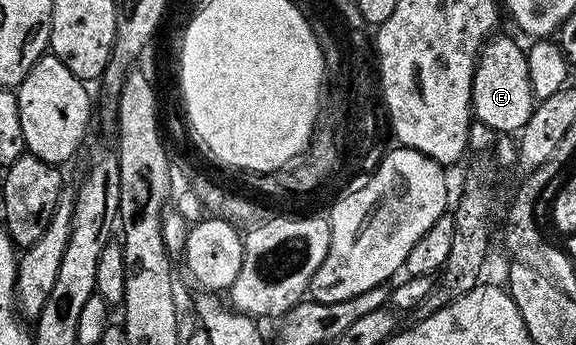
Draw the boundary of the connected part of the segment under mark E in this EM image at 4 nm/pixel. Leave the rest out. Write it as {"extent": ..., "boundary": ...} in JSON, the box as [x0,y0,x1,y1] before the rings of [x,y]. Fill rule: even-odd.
{"extent":[473,38,535,133],"boundary":[[[494,38],[482,50],[477,70],[473,73],[473,113],[476,122],[491,125],[491,129],[495,129],[498,133],[505,133],[505,131],[517,133],[527,125],[535,106],[529,66],[527,65],[527,54],[522,48],[521,51],[517,48],[517,43],[513,39],[496,39]]]}

